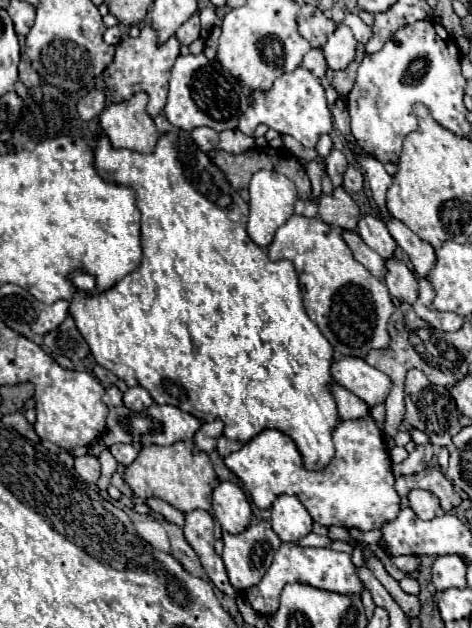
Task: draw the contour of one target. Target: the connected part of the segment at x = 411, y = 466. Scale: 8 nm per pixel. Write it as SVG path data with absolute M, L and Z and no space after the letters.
M417 445L415 451L409 453L409 457L403 463L395 463L391 467L391 471L393 471L395 477L419 473L419 471L423 471L423 469L429 467L429 463L433 459L433 453L435 453L435 447L433 445Z

